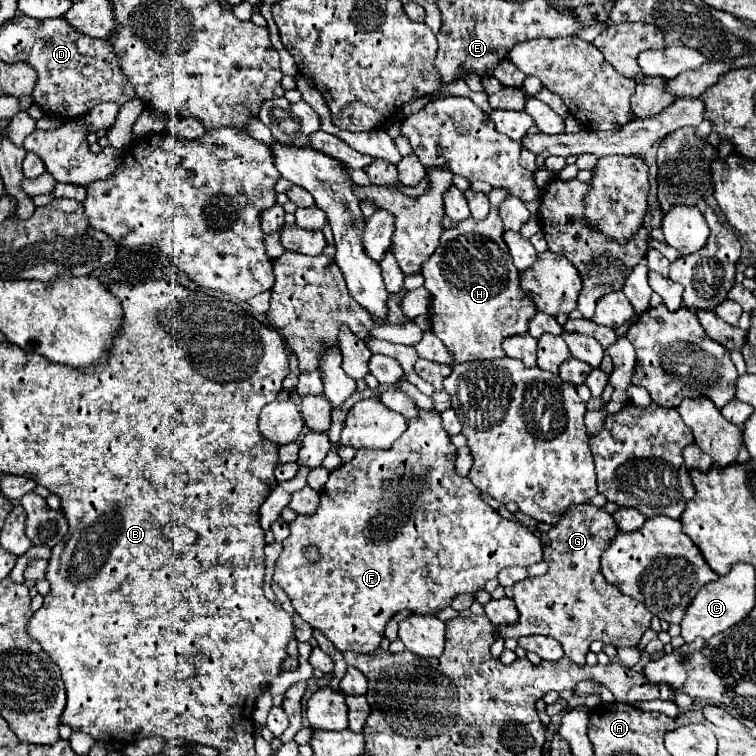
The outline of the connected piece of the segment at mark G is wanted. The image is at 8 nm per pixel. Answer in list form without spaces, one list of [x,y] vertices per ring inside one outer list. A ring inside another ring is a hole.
[[[581,504],[573,514],[561,518],[561,526],[551,526],[547,534],[541,534],[543,560],[549,564],[549,572],[545,576],[525,578],[513,586],[519,620],[507,628],[499,628],[499,636],[515,640],[531,634],[553,636],[577,664],[585,664],[585,654],[595,640],[609,644],[613,640],[611,636],[617,636],[619,648],[635,646],[649,628],[653,614],[641,602],[621,594],[615,586],[605,582],[599,570],[601,552],[617,532],[607,512],[597,506]]]

